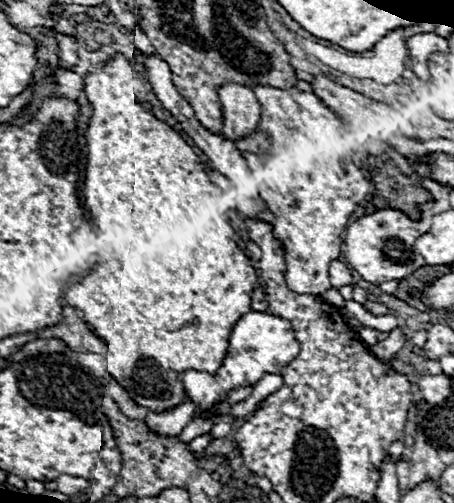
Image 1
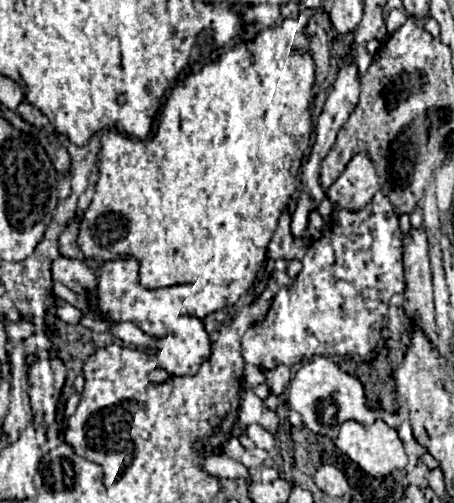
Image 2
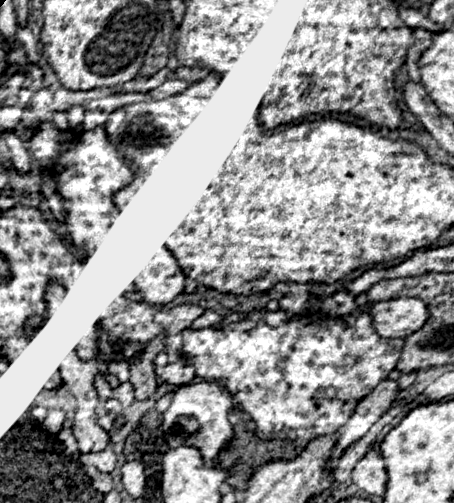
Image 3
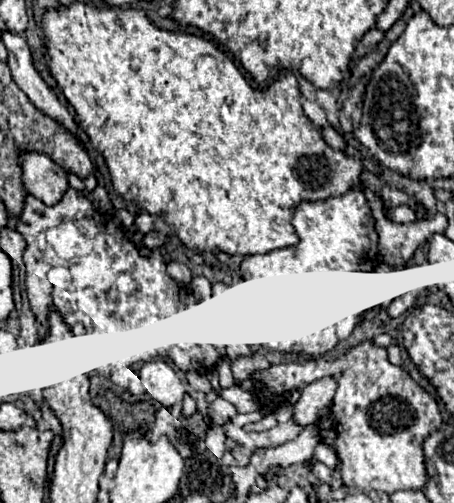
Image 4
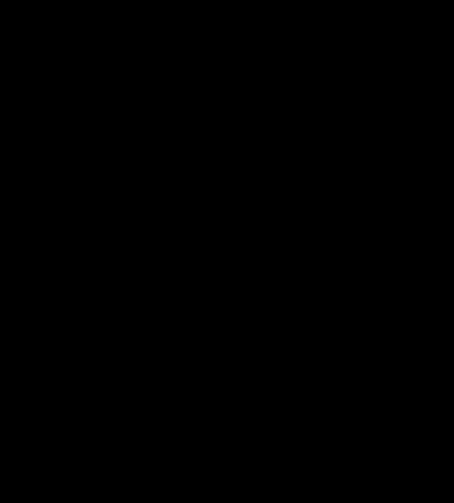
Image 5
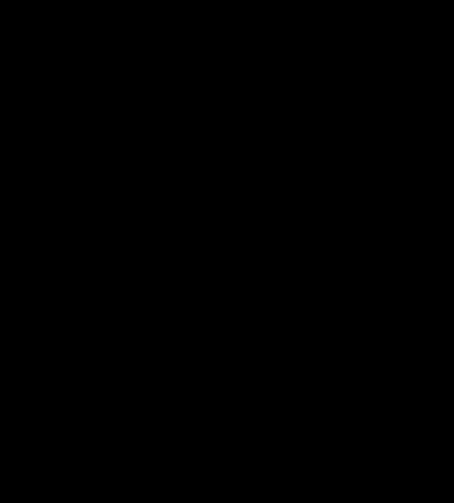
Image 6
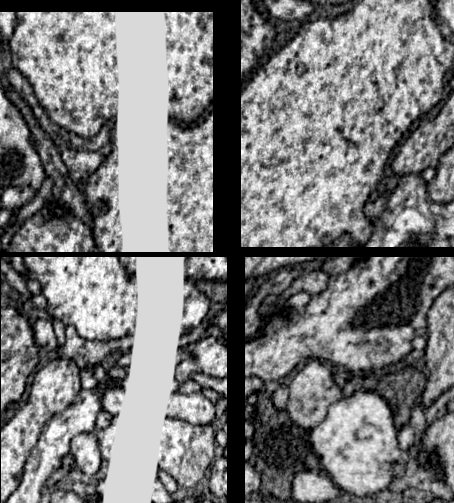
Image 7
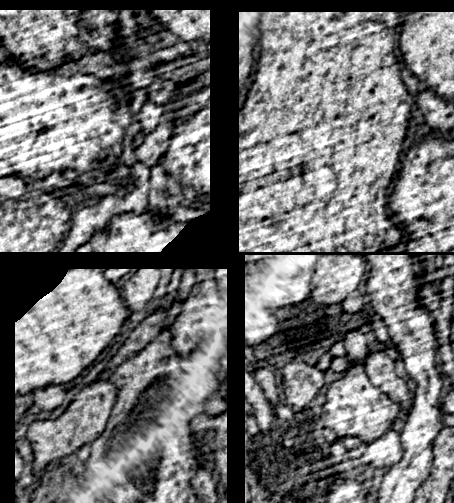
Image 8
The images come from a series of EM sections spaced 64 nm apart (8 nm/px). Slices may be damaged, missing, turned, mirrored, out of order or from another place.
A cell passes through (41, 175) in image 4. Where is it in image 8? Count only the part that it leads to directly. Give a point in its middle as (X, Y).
(199, 310)

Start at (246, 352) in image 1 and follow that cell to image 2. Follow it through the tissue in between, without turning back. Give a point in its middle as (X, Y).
(177, 344)

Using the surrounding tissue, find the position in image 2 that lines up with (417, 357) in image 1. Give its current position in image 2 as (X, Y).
(252, 485)

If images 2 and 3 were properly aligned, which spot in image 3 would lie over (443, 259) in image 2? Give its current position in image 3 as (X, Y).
(378, 431)

